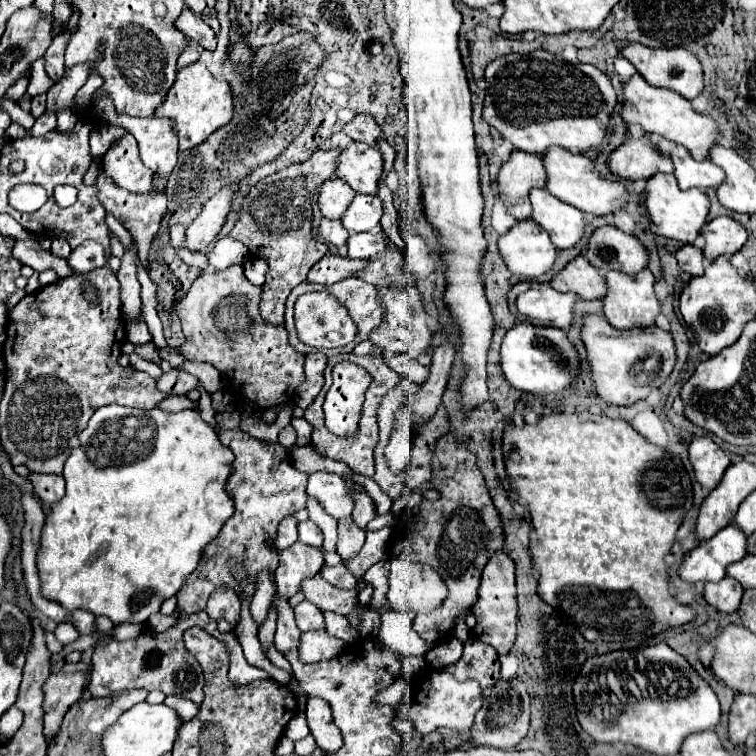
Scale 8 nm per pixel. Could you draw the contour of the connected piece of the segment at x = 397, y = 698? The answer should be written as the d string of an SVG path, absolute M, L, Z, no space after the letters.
M401 677L401 679L397 679L389 689L381 691L375 699L377 699L379 703L387 703L387 705L391 705L391 707L397 707L397 705L403 701L403 695L406 693L408 686L408 682Z

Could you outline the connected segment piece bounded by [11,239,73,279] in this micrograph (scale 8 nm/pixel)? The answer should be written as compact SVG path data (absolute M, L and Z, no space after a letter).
M15 239L15 245L11 249L15 253L15 259L19 259L23 265L31 265L35 271L45 271L45 269L55 269L59 279L65 279L73 275L73 271L67 267L65 259L59 259L51 255L49 251L43 251L35 239Z

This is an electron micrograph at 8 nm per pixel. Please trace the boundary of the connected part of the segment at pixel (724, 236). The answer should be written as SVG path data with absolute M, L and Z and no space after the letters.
M715 217L711 223L707 223L703 227L703 235L705 235L705 241L707 241L703 255L709 261L713 261L721 255L731 257L747 241L745 227L731 217Z

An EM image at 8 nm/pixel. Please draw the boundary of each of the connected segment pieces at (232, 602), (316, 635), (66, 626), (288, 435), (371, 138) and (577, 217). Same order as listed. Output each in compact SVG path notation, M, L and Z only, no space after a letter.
M231 589L215 591L209 597L205 611L209 613L211 619L215 619L215 621L225 619L231 627L239 627L239 623L241 623L241 601L237 599L237 595Z
M325 629L303 632L300 638L299 657L304 663L316 663L335 658L345 649L345 641L327 635Z
M71 622L59 623L57 629L55 629L55 637L59 639L61 645L69 645L69 643L73 643L79 636L80 633Z
M287 425L287 427L279 433L279 443L281 443L283 447L287 447L287 449L293 447L295 439L297 439L297 431L295 431L291 425Z
M359 113L355 115L345 127L343 133L349 135L355 141L363 141L369 145L377 145L377 139L381 137L381 127L373 121L371 115L367 113Z
M531 189L529 199L533 205L533 219L549 233L557 249L571 249L581 241L585 217L577 207L559 201L547 193L547 189Z

